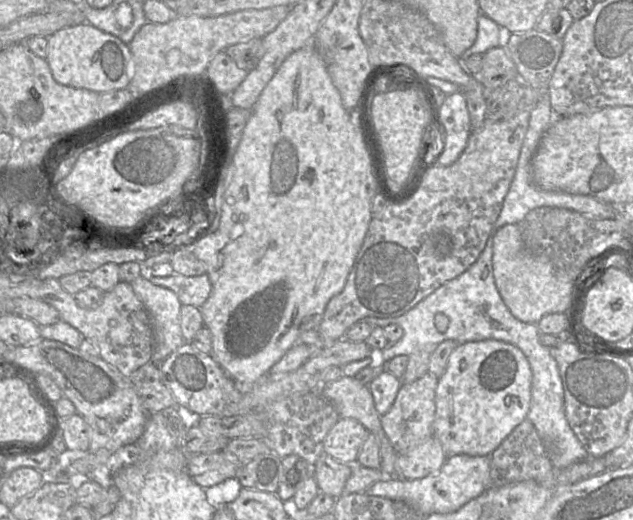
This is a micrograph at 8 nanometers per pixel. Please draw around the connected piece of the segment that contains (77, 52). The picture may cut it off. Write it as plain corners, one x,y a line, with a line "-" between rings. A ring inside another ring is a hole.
88,22
64,27
49,36
46,61
58,83
74,88
104,93
124,89
132,81
132,54
129,46

